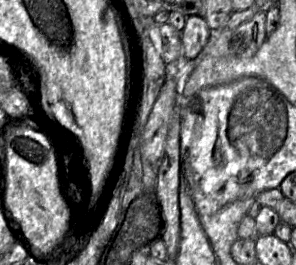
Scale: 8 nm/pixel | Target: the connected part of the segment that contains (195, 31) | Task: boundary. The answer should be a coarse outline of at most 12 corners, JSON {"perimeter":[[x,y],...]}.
{"perimeter":[[188,16],[181,31],[181,60],[196,58],[211,29]]}

